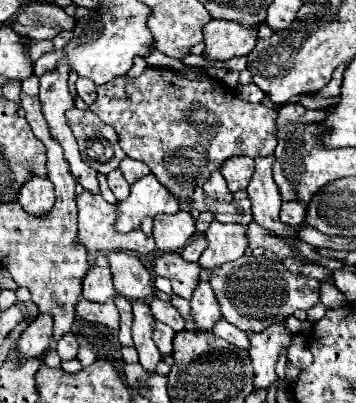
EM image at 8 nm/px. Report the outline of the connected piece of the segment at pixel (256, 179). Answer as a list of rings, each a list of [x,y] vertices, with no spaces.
[[[258,157],[256,171],[254,171],[252,181],[246,191],[252,201],[254,221],[258,225],[262,225],[264,229],[276,231],[288,239],[290,227],[282,225],[278,219],[282,197],[280,197],[280,191],[276,189],[276,183],[272,179],[272,165],[274,165],[274,157]]]

